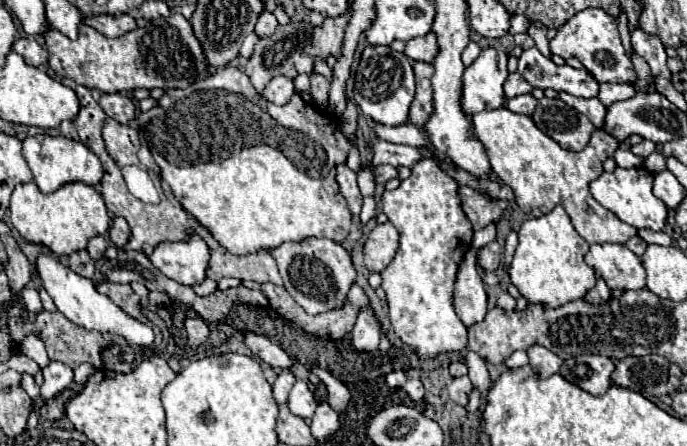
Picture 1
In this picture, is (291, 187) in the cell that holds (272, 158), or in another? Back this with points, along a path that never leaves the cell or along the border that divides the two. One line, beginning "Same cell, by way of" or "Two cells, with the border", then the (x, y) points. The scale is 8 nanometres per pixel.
Same cell, by way of (284, 170)

